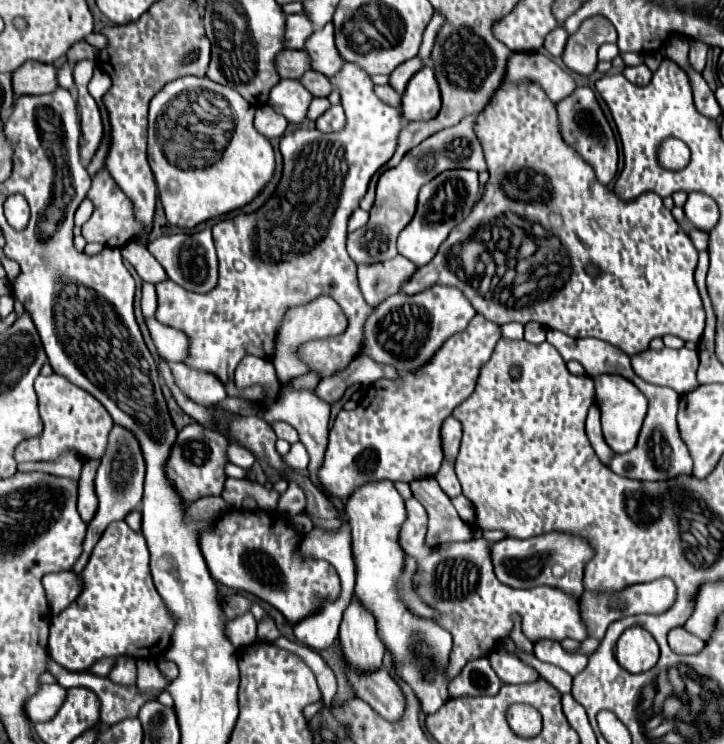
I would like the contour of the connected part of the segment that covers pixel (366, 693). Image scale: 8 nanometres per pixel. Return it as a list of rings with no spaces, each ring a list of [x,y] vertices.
[[[378,670],[374,674],[358,678],[356,674],[348,674],[352,684],[356,686],[356,692],[360,694],[366,704],[370,704],[384,720],[398,722],[400,716],[404,716],[406,710],[406,698],[396,680],[388,674],[388,670]]]

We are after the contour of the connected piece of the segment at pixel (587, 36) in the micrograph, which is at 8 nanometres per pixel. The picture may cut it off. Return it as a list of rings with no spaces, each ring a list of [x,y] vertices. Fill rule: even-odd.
[[[602,16],[588,18],[582,22],[580,30],[568,38],[562,60],[572,72],[592,74],[596,70],[596,52],[600,46],[616,43],[617,38],[616,29],[608,19]]]

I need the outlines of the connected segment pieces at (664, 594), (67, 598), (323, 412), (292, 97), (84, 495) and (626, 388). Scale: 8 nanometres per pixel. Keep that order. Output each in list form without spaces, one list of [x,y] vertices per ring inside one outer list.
[[[660,578],[656,582],[648,584],[634,584],[626,586],[624,590],[584,590],[580,604],[582,604],[582,616],[588,626],[588,634],[602,640],[608,624],[634,614],[660,614],[672,606],[676,598],[676,586],[670,578]]]
[[[56,572],[42,578],[46,600],[52,614],[60,614],[82,591],[82,579],[74,572]]]
[[[290,380],[282,384],[282,390],[280,390],[280,396],[278,400],[274,400],[274,404],[268,404],[262,412],[262,418],[266,422],[276,422],[276,420],[284,420],[288,422],[290,426],[294,426],[300,434],[300,442],[306,446],[308,454],[310,454],[310,464],[308,464],[308,470],[310,470],[310,480],[318,484],[316,480],[316,472],[322,464],[322,458],[324,458],[324,450],[326,450],[326,444],[328,444],[328,420],[330,420],[330,404],[324,402],[314,390],[296,390],[290,386]]]
[[[280,80],[270,92],[270,104],[278,114],[284,114],[288,122],[300,124],[306,120],[312,94],[304,88],[300,80]]]
[[[86,460],[82,466],[82,476],[80,476],[80,484],[78,484],[78,512],[84,522],[92,520],[96,506],[98,506],[98,500],[94,494],[96,468],[98,468],[98,462],[94,462],[94,460]]]
[[[602,374],[600,378],[594,378],[596,386],[596,404],[602,414],[602,432],[606,444],[622,454],[634,448],[634,426],[640,426],[640,404],[634,406],[634,400],[642,398],[642,392],[628,382],[626,378],[620,378],[618,374]]]

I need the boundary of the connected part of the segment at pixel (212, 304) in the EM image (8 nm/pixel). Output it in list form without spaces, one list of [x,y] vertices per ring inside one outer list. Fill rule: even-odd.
[[[352,62],[340,70],[338,78],[332,78],[332,86],[338,88],[342,94],[342,106],[346,110],[346,128],[334,134],[306,130],[282,136],[280,152],[284,156],[284,174],[274,196],[258,212],[236,216],[232,220],[222,220],[212,228],[214,246],[218,250],[220,262],[218,286],[208,294],[192,294],[182,286],[174,284],[172,280],[160,282],[156,286],[156,320],[188,334],[190,358],[186,360],[186,364],[216,374],[224,382],[228,396],[240,396],[258,402],[258,398],[262,396],[260,386],[252,386],[248,390],[236,390],[234,386],[234,370],[240,364],[240,358],[244,358],[246,354],[272,358],[274,338],[284,310],[288,306],[306,304],[320,294],[328,294],[340,304],[348,318],[348,328],[340,336],[308,342],[300,348],[300,354],[308,362],[310,370],[316,370],[322,378],[330,376],[346,368],[360,350],[362,324],[366,316],[372,312],[372,306],[364,302],[358,290],[356,264],[346,252],[346,222],[350,214],[358,208],[360,198],[366,194],[368,182],[374,176],[374,172],[392,158],[398,144],[398,134],[404,128],[404,116],[400,108],[394,108],[376,96],[372,76],[364,74],[364,70],[360,70],[360,66]]]

